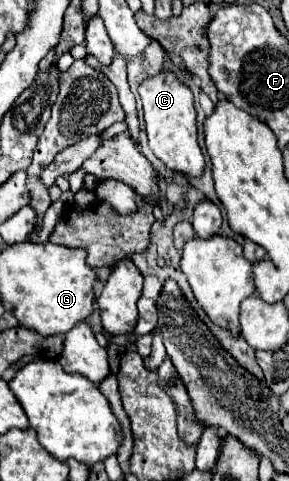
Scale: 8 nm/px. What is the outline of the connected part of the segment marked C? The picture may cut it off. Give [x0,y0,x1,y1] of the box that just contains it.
[138,72,204,178]

